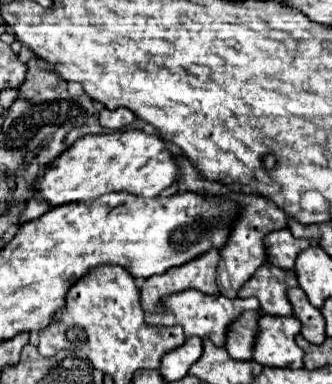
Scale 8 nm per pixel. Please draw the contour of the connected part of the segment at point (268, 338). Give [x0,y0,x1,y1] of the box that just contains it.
[252,313,302,367]

